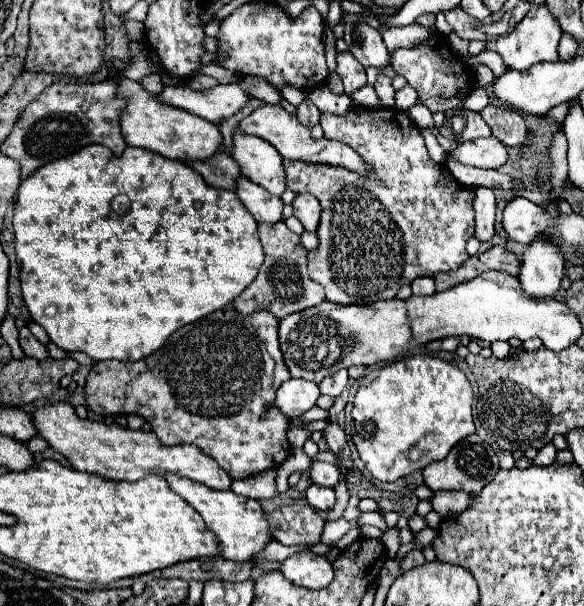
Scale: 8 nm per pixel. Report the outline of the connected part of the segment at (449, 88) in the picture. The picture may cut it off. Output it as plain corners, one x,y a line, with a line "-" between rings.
431,37
425,43
413,49
395,49
391,55
391,65
395,71
407,79
407,83
419,93
421,103
429,107
431,113
435,111
451,111
461,105
461,101
471,93
475,87
473,69
465,67
463,61
451,55
447,43
441,43
441,37

